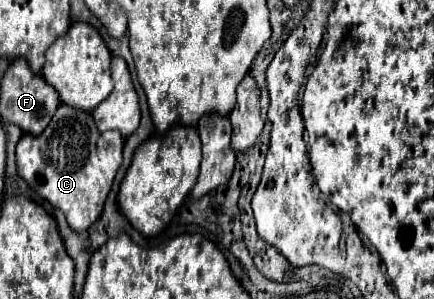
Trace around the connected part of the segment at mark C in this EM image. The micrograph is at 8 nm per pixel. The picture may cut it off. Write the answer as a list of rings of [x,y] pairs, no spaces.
[[[60,105],[48,129],[40,135],[24,133],[16,145],[18,175],[54,207],[58,207],[74,231],[88,229],[102,213],[114,175],[122,163],[124,139],[116,131],[98,133],[88,111]]]

